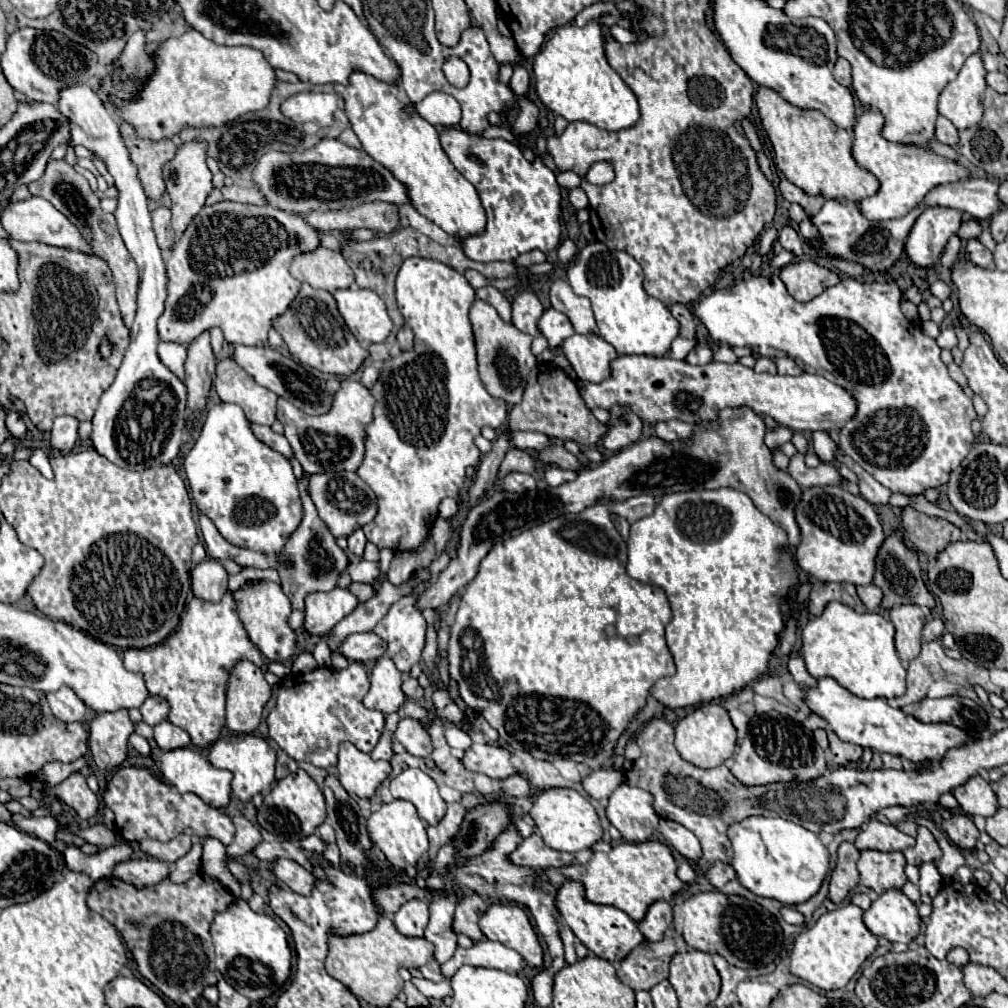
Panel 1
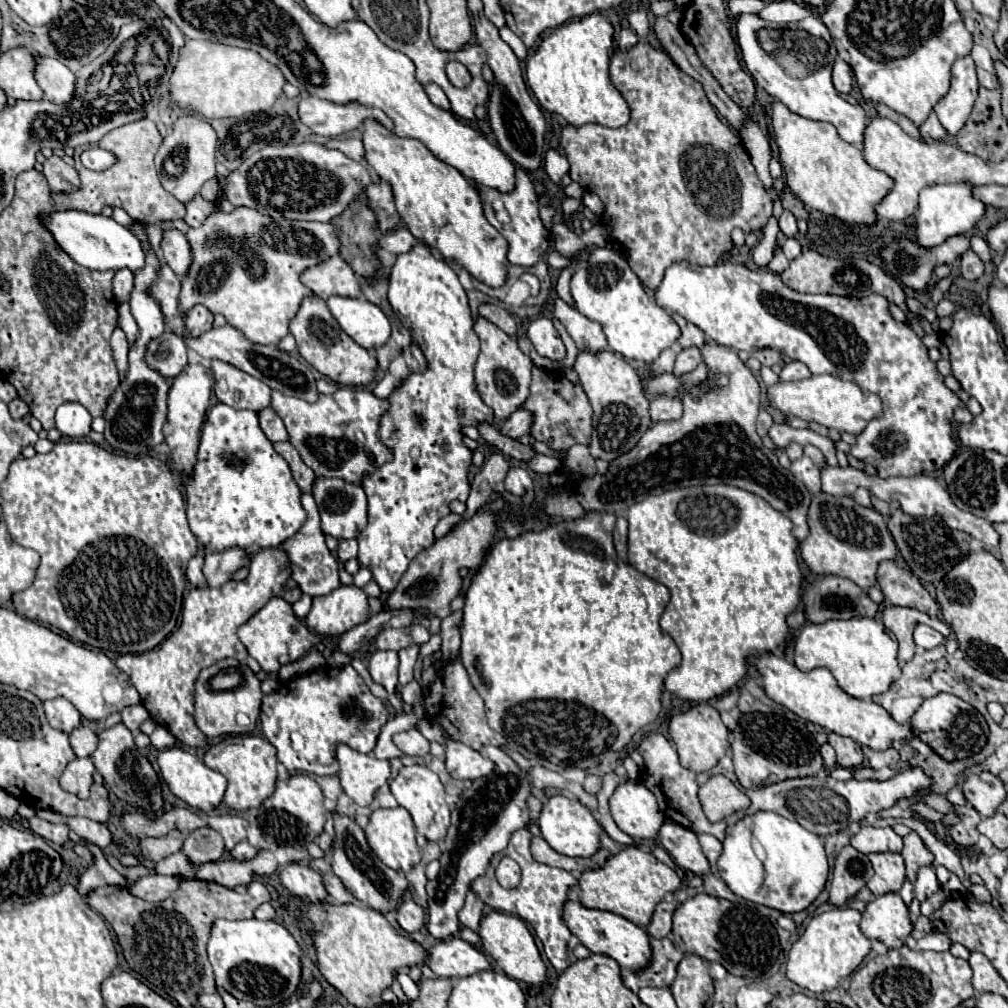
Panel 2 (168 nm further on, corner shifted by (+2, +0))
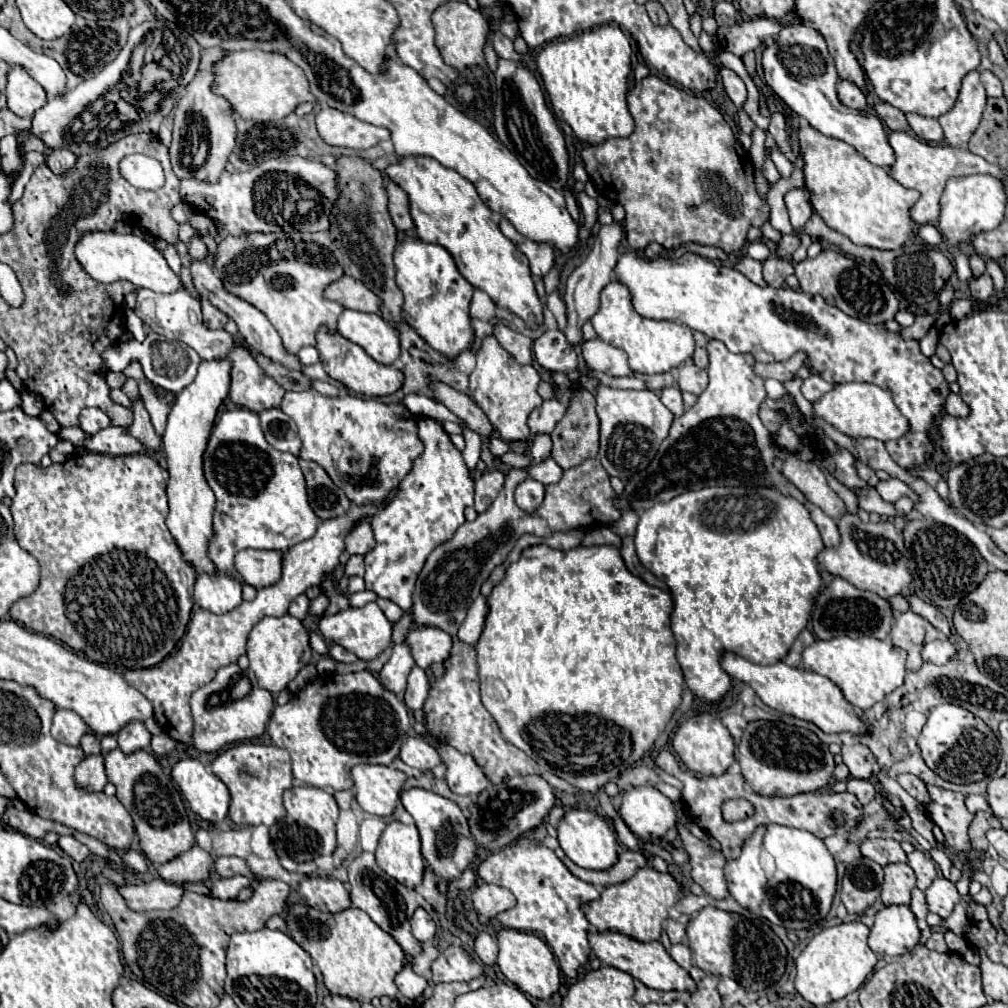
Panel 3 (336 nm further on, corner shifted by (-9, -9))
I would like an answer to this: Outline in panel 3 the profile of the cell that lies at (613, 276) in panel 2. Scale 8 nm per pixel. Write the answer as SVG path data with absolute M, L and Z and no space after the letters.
M610 281L602 289L600 309L590 321L600 339L626 351L628 365L634 373L642 373L642 375L666 373L672 367L680 367L694 353L694 337L690 327L674 321L656 321L638 315L630 299L630 289L618 281Z

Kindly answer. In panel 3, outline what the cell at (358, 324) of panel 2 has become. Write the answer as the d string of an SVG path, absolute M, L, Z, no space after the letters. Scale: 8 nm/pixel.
M344 309L338 317L338 333L360 345L378 363L390 365L400 355L398 329L378 313Z

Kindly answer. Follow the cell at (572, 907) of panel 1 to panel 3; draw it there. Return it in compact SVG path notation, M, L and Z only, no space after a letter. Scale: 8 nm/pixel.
M590 931L588 941L590 941L590 947L592 947L594 955L602 963L606 963L610 967L616 967L620 971L626 971L634 979L642 981L646 987L652 987L652 989L658 989L658 991L672 991L672 989L694 991L696 989L696 983L692 981L692 977L666 953L666 949L662 947L660 941L642 943L634 937L628 937L628 935L620 933L620 931Z

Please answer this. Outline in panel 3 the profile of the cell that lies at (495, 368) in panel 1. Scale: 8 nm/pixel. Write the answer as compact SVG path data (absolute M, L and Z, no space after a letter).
M494 335L482 341L480 349L476 351L476 359L476 369L470 373L472 399L488 415L496 433L500 433L504 441L528 441L530 433L526 419L534 407L542 405L542 399L536 393L536 387L540 383L538 371L532 365L520 365Z

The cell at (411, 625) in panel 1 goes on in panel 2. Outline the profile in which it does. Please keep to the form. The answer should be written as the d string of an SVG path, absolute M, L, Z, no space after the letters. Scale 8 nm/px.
M411 646L411 650L399 652L399 684L401 686L413 680L413 668L415 668L417 654L419 654L419 646Z

